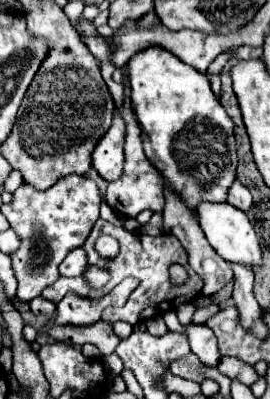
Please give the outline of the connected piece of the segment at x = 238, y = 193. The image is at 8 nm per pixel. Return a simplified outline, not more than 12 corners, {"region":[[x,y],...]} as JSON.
{"region":[[241,182],[229,190],[227,202],[241,212],[251,208],[251,192]]}

